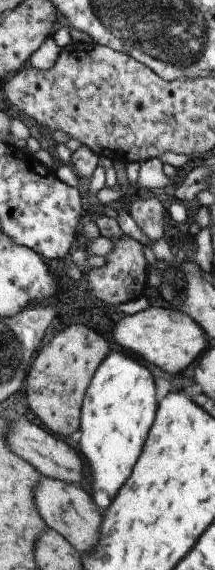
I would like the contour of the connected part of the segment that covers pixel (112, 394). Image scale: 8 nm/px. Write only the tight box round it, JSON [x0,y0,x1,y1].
[75,351,158,509]

